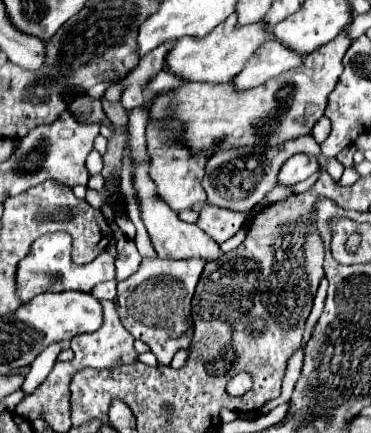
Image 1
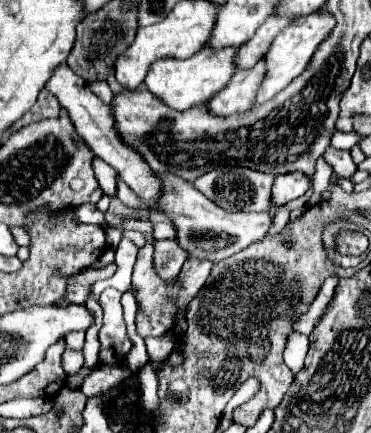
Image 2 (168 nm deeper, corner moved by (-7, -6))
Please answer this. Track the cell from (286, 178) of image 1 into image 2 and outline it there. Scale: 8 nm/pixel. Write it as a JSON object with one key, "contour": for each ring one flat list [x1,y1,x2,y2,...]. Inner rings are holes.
{"contour":[[287,172,275,178,273,184,273,206,287,204,295,198,301,198,309,190,311,178,303,176,303,172]]}

